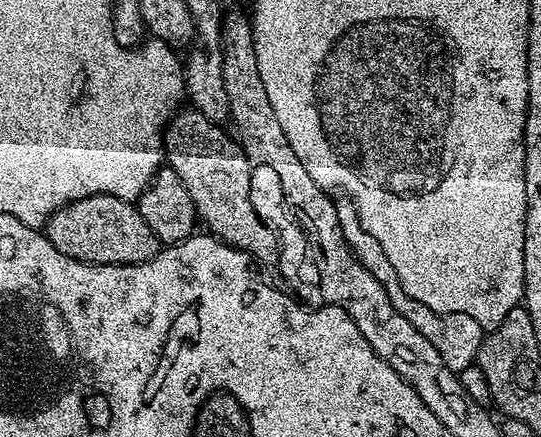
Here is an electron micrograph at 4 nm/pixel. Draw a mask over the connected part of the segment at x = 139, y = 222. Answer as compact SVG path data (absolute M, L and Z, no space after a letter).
M92 194L60 206L45 223L43 233L51 240L51 244L55 244L55 248L59 248L59 252L63 252L63 256L88 262L90 266L138 266L140 262L150 262L163 249L162 242L155 232L151 232L151 228L147 228L147 220L143 220L136 205L110 194Z

